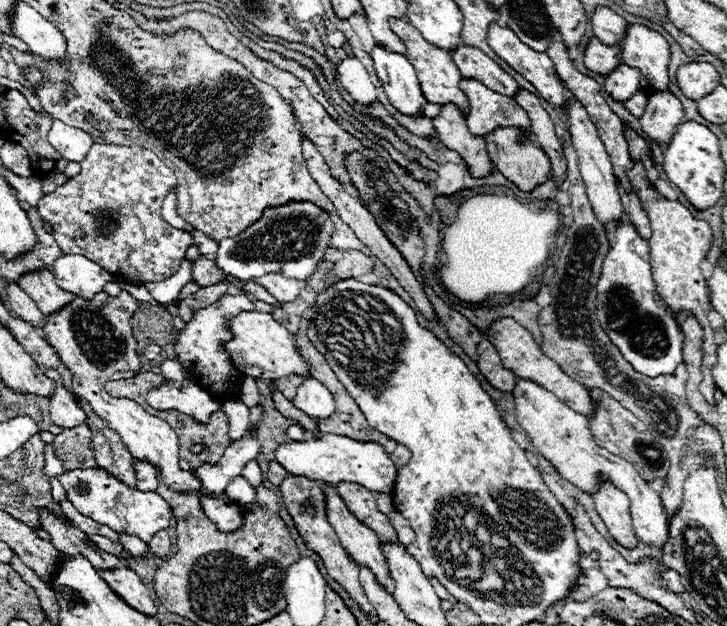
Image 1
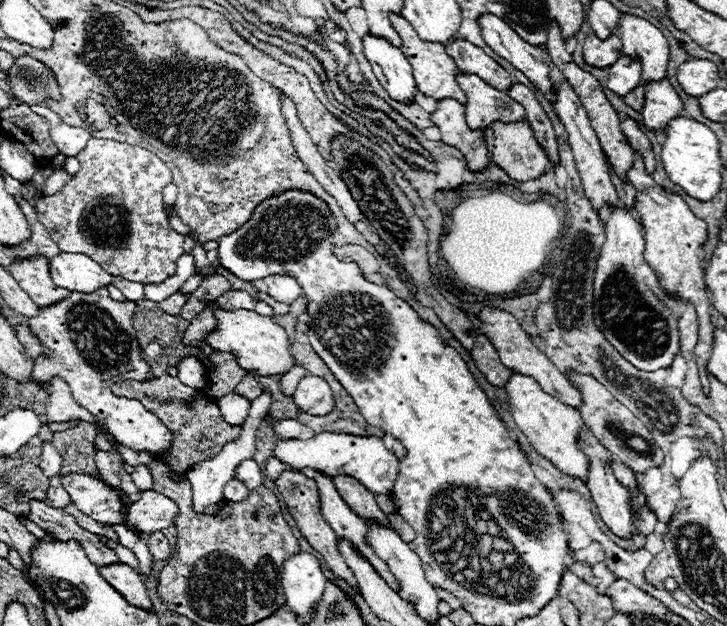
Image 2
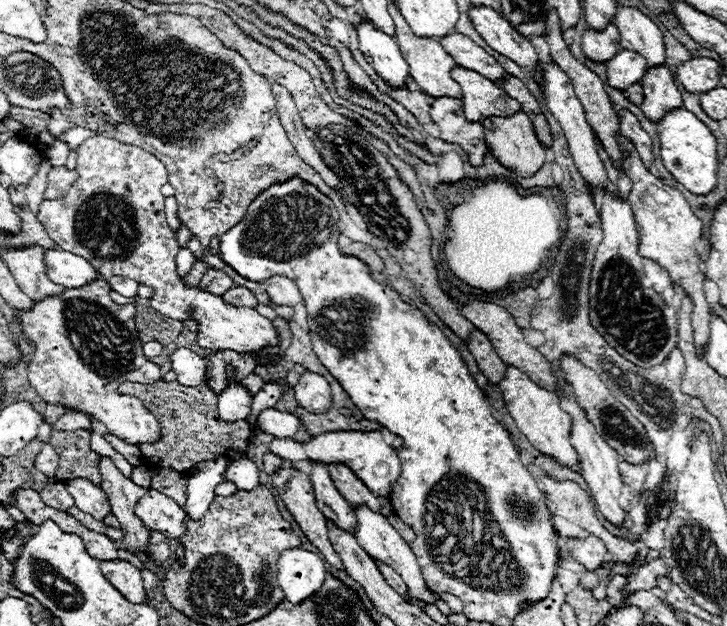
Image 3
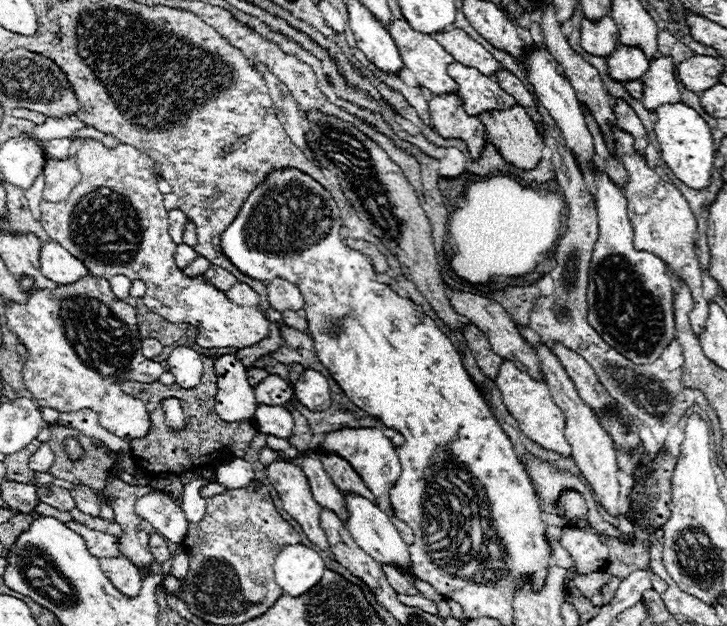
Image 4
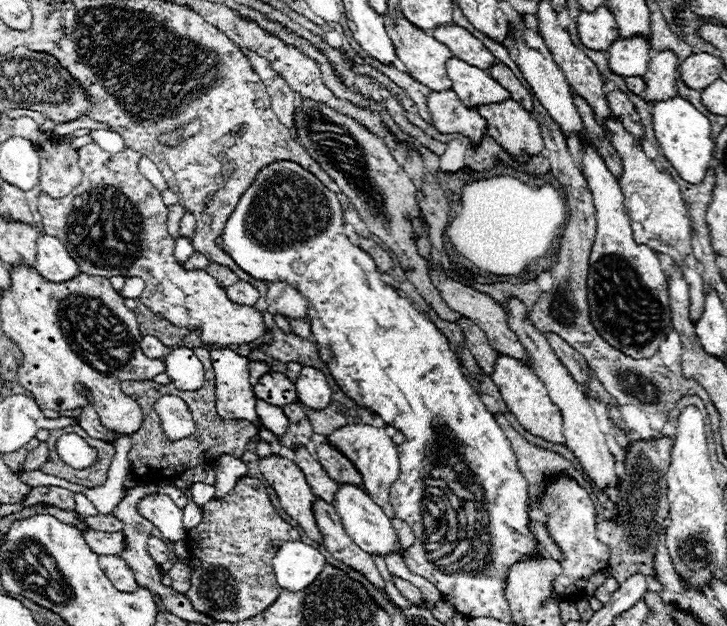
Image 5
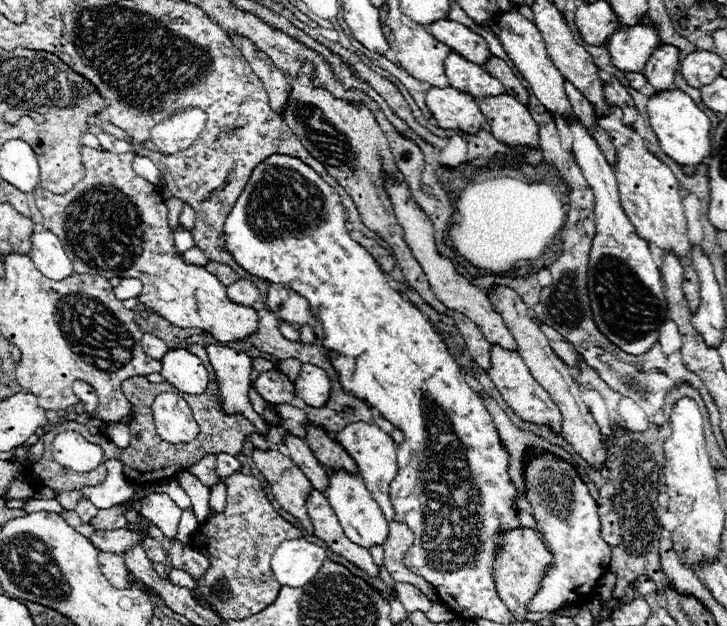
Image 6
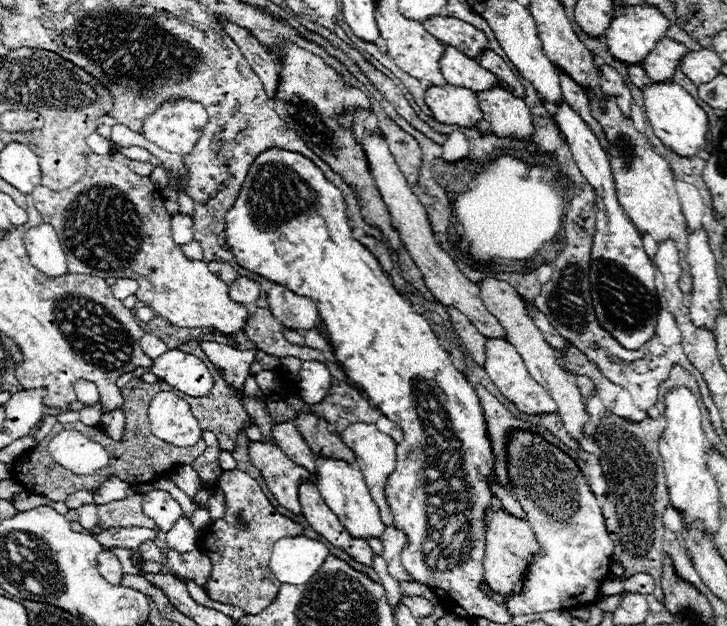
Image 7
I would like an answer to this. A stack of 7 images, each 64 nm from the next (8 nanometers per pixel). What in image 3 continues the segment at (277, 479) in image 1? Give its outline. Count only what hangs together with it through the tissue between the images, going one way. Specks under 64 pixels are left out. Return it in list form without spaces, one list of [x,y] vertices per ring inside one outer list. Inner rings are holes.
[[[268,452],[266,456],[264,456],[264,460],[262,460],[262,464],[264,464],[264,472],[268,472],[268,474],[272,474],[276,468],[280,468],[282,464],[284,464],[284,460],[280,458],[280,456],[276,456],[276,454],[272,454],[272,452]]]

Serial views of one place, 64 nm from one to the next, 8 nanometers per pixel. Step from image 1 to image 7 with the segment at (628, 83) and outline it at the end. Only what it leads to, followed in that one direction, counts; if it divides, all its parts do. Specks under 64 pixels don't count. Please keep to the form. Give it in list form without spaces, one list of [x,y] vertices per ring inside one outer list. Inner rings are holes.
[[[616,4],[614,8],[616,16],[612,18],[610,26],[604,32],[608,50],[614,58],[618,58],[624,64],[636,64],[640,60],[646,58],[646,52],[650,52],[650,48],[654,48],[654,44],[658,40],[662,40],[666,36],[666,30],[670,28],[670,20],[654,6],[622,6]]]

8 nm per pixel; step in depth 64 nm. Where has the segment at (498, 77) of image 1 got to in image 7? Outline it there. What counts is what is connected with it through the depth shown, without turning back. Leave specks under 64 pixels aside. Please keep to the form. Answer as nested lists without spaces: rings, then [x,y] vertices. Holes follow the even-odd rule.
[[[432,16],[422,22],[422,26],[436,36],[436,40],[442,40],[444,44],[454,44],[456,48],[462,48],[468,56],[478,56],[482,48],[488,46],[486,34],[472,24],[452,18],[452,16]]]

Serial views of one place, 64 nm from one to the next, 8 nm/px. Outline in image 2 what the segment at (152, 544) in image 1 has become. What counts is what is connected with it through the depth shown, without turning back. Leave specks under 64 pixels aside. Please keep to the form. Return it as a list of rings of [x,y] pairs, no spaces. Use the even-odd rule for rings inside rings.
[[[154,532],[148,536],[148,548],[150,548],[150,554],[154,560],[166,560],[172,554],[168,538],[162,532]]]

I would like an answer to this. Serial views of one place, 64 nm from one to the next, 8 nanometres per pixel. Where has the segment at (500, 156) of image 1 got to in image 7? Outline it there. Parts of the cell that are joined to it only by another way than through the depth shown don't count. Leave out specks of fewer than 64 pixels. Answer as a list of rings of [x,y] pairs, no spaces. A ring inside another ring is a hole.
[[[494,86],[484,92],[476,92],[484,122],[496,136],[514,136],[528,140],[534,132],[530,108],[522,98],[516,98],[502,86]]]

